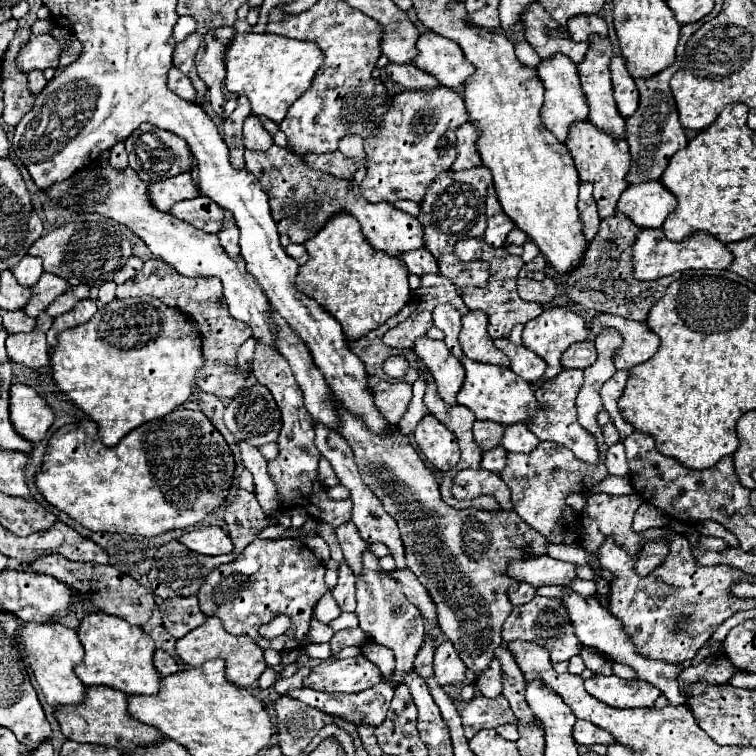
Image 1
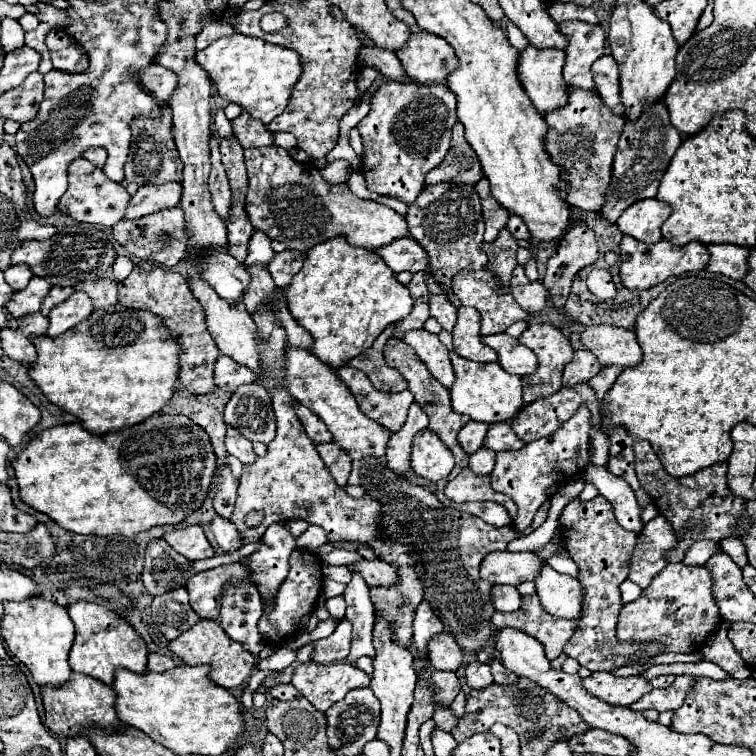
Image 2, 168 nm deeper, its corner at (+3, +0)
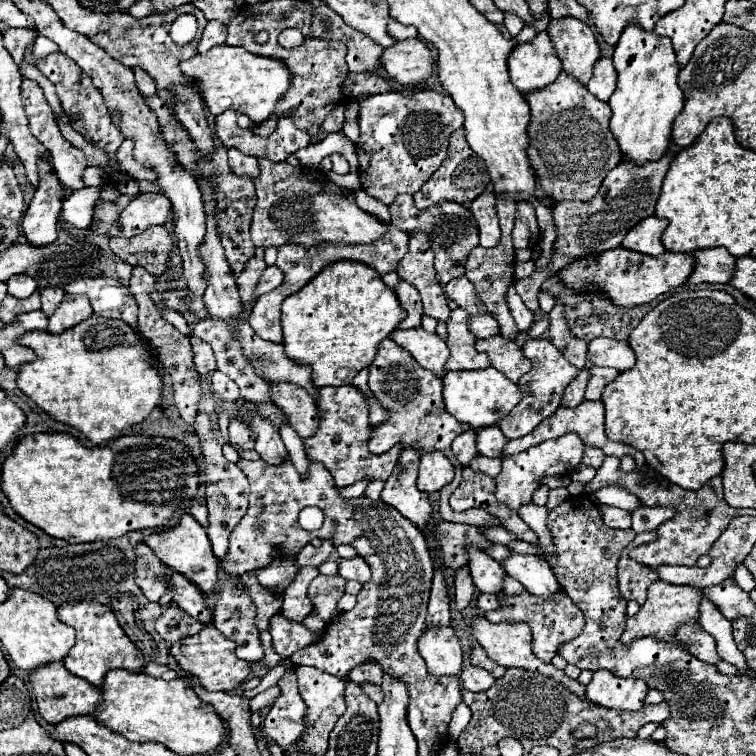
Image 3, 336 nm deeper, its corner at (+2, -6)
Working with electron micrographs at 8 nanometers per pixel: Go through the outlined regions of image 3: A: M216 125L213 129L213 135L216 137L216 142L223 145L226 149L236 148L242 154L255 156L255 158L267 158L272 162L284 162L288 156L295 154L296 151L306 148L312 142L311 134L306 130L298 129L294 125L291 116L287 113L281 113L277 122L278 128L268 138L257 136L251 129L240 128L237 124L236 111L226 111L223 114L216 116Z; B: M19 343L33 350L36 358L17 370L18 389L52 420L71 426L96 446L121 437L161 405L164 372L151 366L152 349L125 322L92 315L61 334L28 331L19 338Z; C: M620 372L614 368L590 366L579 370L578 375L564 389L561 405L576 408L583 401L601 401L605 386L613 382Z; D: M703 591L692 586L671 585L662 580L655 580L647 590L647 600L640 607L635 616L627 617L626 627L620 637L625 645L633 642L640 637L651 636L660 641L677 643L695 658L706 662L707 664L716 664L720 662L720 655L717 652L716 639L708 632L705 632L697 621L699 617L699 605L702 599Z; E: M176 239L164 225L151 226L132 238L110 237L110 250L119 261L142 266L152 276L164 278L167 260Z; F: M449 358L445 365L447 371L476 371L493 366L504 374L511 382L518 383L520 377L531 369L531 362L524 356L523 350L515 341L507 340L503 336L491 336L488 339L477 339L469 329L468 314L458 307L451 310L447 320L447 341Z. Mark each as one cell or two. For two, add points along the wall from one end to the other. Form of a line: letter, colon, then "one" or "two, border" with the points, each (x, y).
A: one
B: one
C: two, border (589, 369), (589, 378), (584, 391), (585, 400)
D: two, border (696, 621), (689, 620), (684, 622), (675, 631), (674, 641)
E: one
F: two, border (476, 338), (474, 343), (475, 349), (482, 352), (488, 358), (490, 364)

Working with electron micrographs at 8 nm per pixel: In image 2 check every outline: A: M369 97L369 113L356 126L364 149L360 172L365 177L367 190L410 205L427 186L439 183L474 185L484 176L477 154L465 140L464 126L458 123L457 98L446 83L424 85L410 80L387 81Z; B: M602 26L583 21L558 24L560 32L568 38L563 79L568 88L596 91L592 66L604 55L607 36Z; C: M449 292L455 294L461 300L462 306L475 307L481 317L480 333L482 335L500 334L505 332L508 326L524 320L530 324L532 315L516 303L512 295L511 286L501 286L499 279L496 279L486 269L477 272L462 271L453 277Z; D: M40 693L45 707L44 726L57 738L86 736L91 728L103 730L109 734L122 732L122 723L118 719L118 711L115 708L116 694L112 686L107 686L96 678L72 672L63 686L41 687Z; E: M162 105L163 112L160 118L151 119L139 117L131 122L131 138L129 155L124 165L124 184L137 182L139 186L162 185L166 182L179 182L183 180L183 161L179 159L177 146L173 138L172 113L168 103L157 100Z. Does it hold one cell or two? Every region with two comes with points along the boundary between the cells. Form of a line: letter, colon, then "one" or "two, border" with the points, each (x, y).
A: two, border (457, 123), (451, 128), (451, 139), (446, 154), (425, 176), (425, 183), (427, 185)
B: one
C: one
D: one
E: one

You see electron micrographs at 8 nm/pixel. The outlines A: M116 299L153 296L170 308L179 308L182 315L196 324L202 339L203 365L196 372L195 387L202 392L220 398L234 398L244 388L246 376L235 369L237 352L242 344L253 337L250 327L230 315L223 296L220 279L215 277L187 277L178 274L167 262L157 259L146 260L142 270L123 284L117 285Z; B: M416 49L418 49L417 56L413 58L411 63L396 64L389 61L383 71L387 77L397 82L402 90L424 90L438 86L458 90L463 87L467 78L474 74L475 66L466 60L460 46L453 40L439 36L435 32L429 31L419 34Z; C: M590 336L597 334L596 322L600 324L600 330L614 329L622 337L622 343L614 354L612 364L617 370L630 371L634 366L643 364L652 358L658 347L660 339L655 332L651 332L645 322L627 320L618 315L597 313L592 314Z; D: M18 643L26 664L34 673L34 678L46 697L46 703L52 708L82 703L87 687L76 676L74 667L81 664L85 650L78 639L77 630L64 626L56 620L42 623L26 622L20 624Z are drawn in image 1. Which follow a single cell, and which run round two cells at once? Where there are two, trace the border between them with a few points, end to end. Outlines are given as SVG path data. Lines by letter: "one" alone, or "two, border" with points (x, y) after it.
A: one
B: two, border (410, 63), (429, 73), (440, 85)
C: one
D: one

